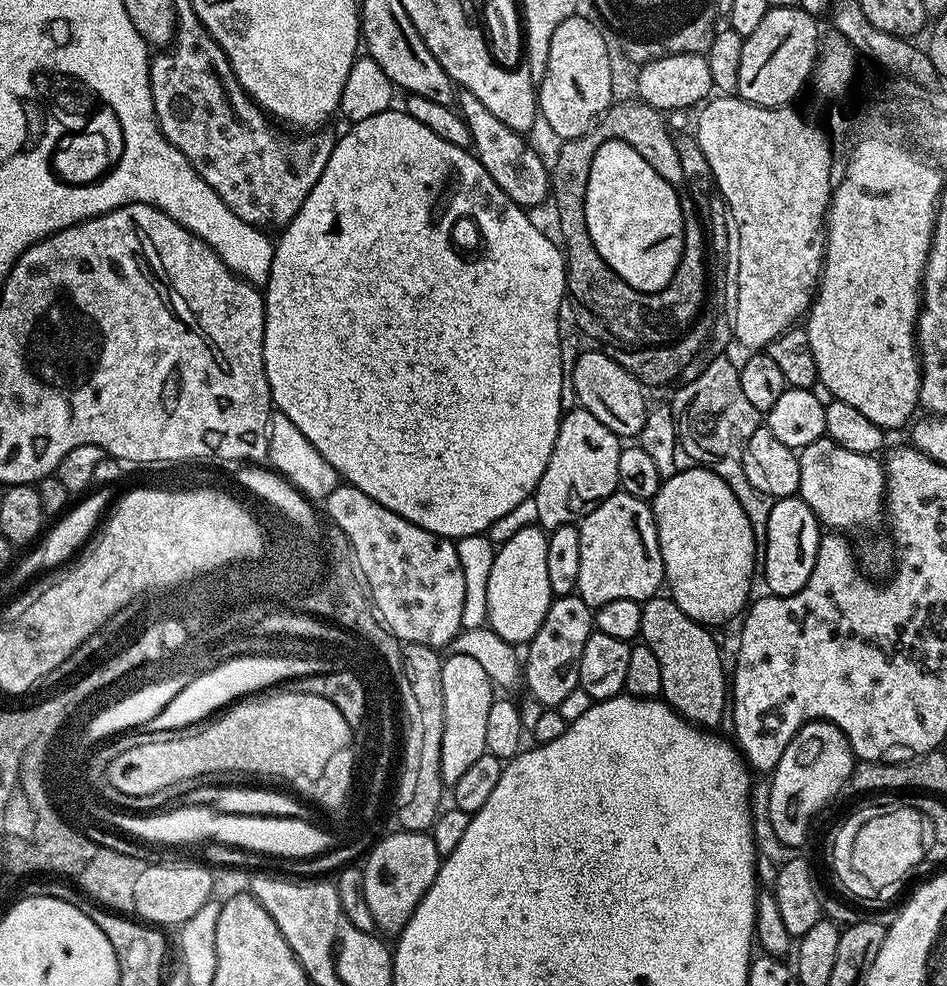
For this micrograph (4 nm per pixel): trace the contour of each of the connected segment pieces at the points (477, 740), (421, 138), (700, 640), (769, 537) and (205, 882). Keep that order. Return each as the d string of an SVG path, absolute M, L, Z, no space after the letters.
M452 652L443 657L443 662L442 706L446 706L446 714L442 726L442 778L445 785L451 786L473 762L486 755L486 721L494 699L494 685L481 664L466 658L466 654Z
M389 110L382 114L374 114L374 118L366 118L362 122L352 124L349 132L337 139L335 146L332 147L330 162L326 162L326 170L322 170L322 178L318 178L306 202L302 202L300 213L288 223L287 228L279 233L280 240L278 236L272 249L272 265L268 282L262 292L264 297L264 369L275 411L286 414L286 418L290 418L290 422L294 422L294 426L298 426L298 430L306 434L308 441L314 445L314 450L318 450L318 454L322 454L322 458L326 458L326 462L334 466L341 481L362 490L362 494L374 498L379 504L386 506L386 510L394 510L394 514L406 518L406 522L414 522L414 526L422 526L422 530L430 530L430 534L438 534L446 537L447 540L457 542L468 535L487 533L494 522L514 510L524 499L531 497L546 470L546 462L550 462L550 454L554 450L554 442L558 438L562 419L560 399L564 374L562 357L559 353L558 316L559 307L568 290L568 269L561 245L546 238L545 234L533 225L528 212L502 192L469 149L454 146L446 142L446 138L438 138L438 134L430 130L430 126L422 126L422 122L418 122L418 118L409 116L407 111L396 111Z
M657 594L642 604L642 630L639 639L654 650L654 658L658 658L658 666L662 666L662 696L675 712L684 717L689 724L705 730L715 729L720 719L725 719L726 709L730 704L730 676L724 672L724 660L720 657L720 648L711 636L709 629L696 620L691 620L664 594Z
M799 495L785 496L775 501L773 510L770 512L770 522L766 525L766 546L762 550L762 567L766 572L766 579L773 591L773 596L792 596L806 586L806 582L814 570L821 535L820 521Z
M203 863L188 864L150 864L139 875L138 883L134 889L135 915L141 921L152 926L164 926L173 924L179 926L186 923L202 906L206 906L212 900L212 873L211 867Z

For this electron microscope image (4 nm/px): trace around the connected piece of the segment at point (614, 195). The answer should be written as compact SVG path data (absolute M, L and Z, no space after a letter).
M603 142L594 154L586 194L582 198L585 202L586 230L590 230L590 238L598 254L602 254L605 262L626 284L639 292L657 292L674 278L674 270L684 245L684 223L680 196L676 191L666 178L662 178L649 163L644 162L642 155L626 142Z

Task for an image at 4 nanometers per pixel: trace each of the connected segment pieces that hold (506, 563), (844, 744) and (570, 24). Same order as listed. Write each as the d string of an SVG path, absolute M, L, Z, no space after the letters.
M531 526L519 530L495 549L496 557L490 567L490 583L486 586L486 624L496 631L498 638L513 646L527 646L532 641L554 599L549 571L546 570L548 537L549 533L545 529Z
M809 720L794 734L790 746L786 746L786 754L778 762L776 769L770 773L769 786L769 822L777 835L777 845L785 846L788 850L800 850L808 840L808 827L812 819L835 798L841 791L845 791L848 779L854 767L852 748L848 745L848 739L842 734L837 724L829 724L827 720Z
M577 14L566 18L554 30L550 38L550 54L546 62L544 76L538 82L538 112L550 127L561 136L562 140L574 140L587 134L591 128L611 107L613 98L610 84L610 58L607 57L606 44L603 42L605 33L599 31L588 20L583 20L583 15Z

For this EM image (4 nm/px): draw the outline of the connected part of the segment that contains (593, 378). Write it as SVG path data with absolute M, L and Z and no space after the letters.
M581 351L572 372L573 387L579 407L586 409L606 430L621 438L639 437L647 420L650 404L644 401L645 385L639 378L617 362L615 355L604 352Z

